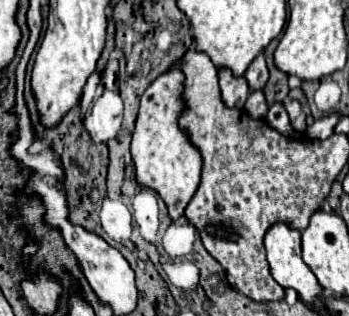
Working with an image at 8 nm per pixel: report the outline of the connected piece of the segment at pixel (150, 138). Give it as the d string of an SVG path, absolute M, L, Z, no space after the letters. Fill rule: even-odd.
M170 68L146 88L140 100L140 112L136 118L136 128L130 146L138 184L152 188L160 194L160 198L168 206L170 220L178 220L184 214L184 208L188 206L190 198L194 196L200 184L200 168L202 168L200 152L192 148L186 134L176 126L176 118L182 106L180 102L182 82L184 74L178 68Z

